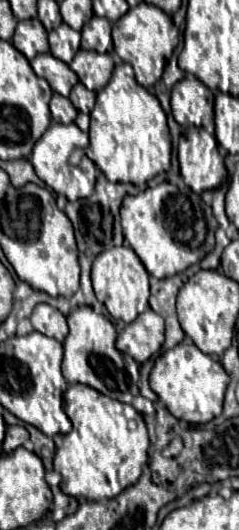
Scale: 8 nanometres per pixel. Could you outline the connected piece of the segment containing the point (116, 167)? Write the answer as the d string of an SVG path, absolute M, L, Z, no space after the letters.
M130 64L114 68L110 82L96 94L96 106L90 112L89 144L86 156L106 174L110 182L146 184L170 168L172 140L166 114L154 94L134 80Z

